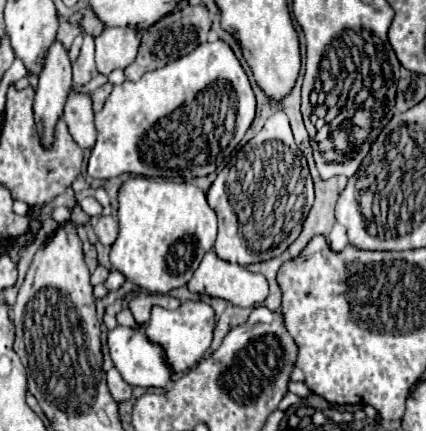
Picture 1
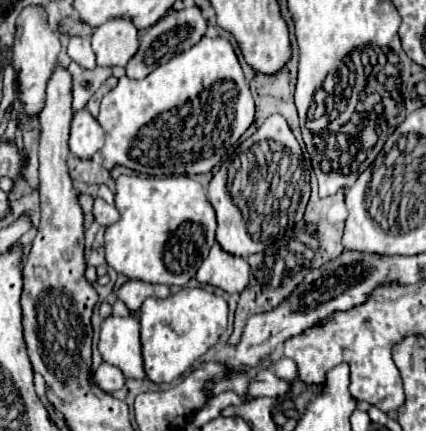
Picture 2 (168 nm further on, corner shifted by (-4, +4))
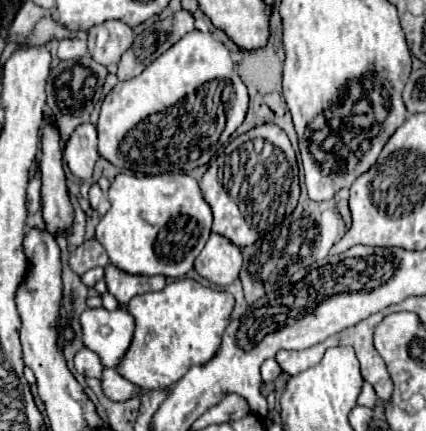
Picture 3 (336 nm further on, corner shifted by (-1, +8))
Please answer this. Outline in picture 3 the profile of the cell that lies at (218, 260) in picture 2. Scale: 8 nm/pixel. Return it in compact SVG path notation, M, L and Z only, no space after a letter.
M211 234L205 248L195 260L195 270L205 280L219 286L227 286L239 278L241 264L241 250L229 240L225 240L225 236Z

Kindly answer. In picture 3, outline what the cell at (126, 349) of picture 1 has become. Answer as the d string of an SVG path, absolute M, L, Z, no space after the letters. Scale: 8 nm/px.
M87 308L79 316L79 324L83 330L83 344L97 352L103 366L115 368L131 344L135 330L133 316L125 308L113 312L105 308Z

